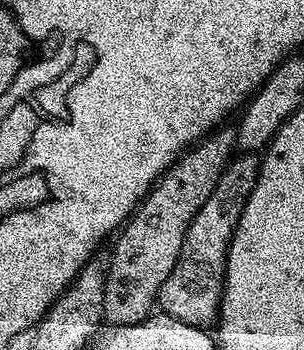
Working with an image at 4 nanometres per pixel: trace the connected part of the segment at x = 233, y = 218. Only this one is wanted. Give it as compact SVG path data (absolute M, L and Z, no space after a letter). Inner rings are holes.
M241 153L237 156L219 177L211 197L207 197L199 213L195 213L185 234L183 249L175 261L175 269L171 269L167 281L163 281L161 292L157 294L160 310L179 321L187 321L187 325L208 328L221 309L221 290L225 284L229 242L233 240L233 230L237 228L243 213L245 198L251 189L255 189L261 168L261 160L256 154Z

